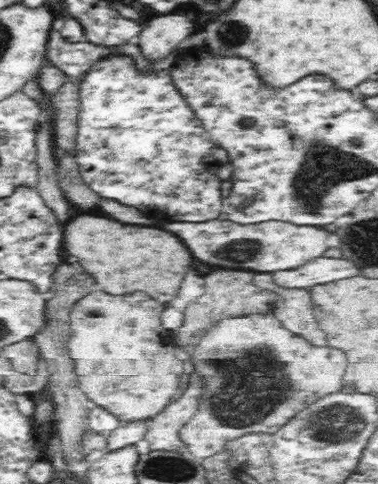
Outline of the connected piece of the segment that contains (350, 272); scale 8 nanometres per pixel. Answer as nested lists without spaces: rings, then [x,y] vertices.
[[[318,257],[318,259],[312,259],[306,267],[298,267],[296,271],[272,273],[272,281],[284,289],[310,289],[314,285],[358,275],[358,268],[343,257],[340,259]]]

